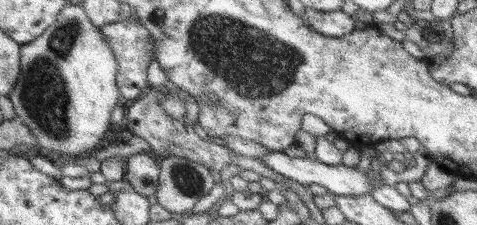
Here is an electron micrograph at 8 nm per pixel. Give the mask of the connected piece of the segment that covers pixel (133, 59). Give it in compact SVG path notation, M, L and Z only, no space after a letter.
M136 16L120 23L106 25L101 29L119 58L120 88L123 90L128 104L138 101L142 92L148 88L148 68L157 51L152 31Z

